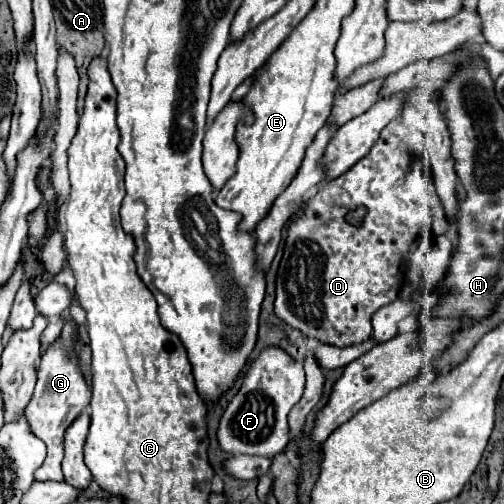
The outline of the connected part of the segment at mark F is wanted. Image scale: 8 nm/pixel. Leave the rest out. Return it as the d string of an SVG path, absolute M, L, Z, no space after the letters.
M265 346L261 354L247 364L239 392L225 408L217 442L223 452L251 454L251 456L275 456L289 442L287 416L291 408L301 400L305 390L303 362L293 360L281 346Z

